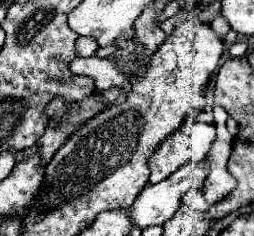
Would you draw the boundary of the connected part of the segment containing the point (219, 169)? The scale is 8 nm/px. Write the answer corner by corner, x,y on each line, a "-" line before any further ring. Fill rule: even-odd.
214,107
214,123
216,123
216,141
212,145
212,155
210,155
210,173
208,173
208,179
204,183
204,197
208,201
208,205
218,205
220,201
224,201
230,191
238,185
238,181
228,173
226,169
226,163
228,163
228,157
230,157
230,145
228,141
232,139
232,135
228,133
226,129
226,119
228,119
228,111
224,107

